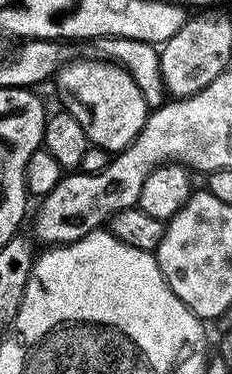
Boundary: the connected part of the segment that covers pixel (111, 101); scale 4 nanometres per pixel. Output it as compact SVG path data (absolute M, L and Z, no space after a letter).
M91 59L89 63L71 62L67 64L58 72L56 83L58 83L59 90L62 91L62 100L66 103L63 104L65 111L70 112L72 118L76 118L76 122L80 122L80 126L84 126L84 134L90 139L91 145L103 148L108 153L117 154L134 141L136 134L140 134L140 130L144 126L148 115L144 94L140 94L136 82L132 82L130 75L119 64L95 59Z

